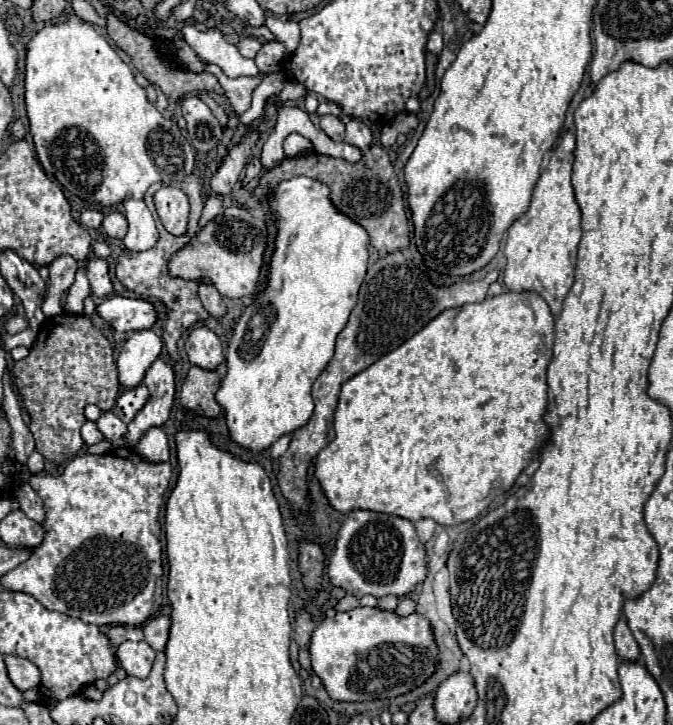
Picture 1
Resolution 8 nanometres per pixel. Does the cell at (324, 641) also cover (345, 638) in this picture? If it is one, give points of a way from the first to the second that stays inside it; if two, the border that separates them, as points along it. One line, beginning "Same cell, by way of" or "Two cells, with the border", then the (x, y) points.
Same cell, by way of (335, 645)

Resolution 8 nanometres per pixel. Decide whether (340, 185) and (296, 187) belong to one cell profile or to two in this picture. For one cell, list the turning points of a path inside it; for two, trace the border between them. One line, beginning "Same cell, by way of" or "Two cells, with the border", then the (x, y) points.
Two cells, with the border (277, 185), (283, 180), (293, 178), (293, 176), (303, 175), (309, 178), (316, 178), (329, 185), (330, 197), (335, 205)

